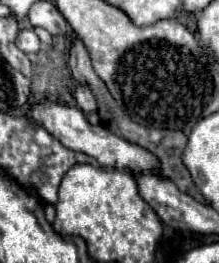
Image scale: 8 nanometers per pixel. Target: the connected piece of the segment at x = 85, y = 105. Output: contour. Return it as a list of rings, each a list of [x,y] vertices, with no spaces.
[[[79,84],[75,88],[75,100],[79,104],[79,108],[83,112],[95,112],[97,110],[97,102],[95,102],[95,96],[91,92],[91,88],[87,84]]]

